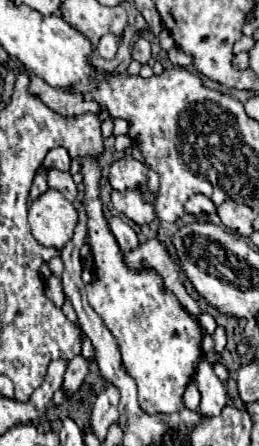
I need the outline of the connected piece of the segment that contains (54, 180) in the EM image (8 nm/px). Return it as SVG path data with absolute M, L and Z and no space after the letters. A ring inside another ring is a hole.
M49 168L47 186L53 188L53 190L59 190L69 202L73 202L77 198L77 188L75 188L75 182L73 182L69 172L61 172L57 168Z

